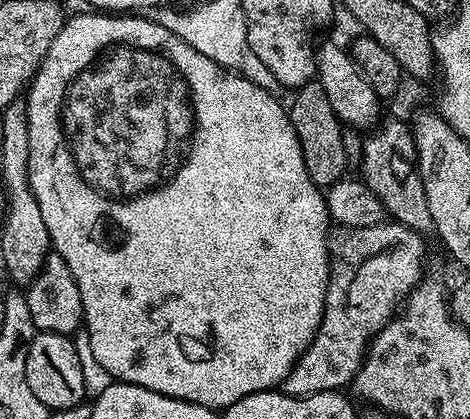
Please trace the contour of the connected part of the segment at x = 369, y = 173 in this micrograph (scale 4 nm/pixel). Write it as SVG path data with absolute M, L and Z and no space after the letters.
M391 119L388 123L380 122L371 134L363 140L362 182L383 202L384 212L394 222L404 223L420 233L430 232L432 225L429 201L425 199L425 185L421 185L415 162L415 138L411 135L411 127L399 119Z

